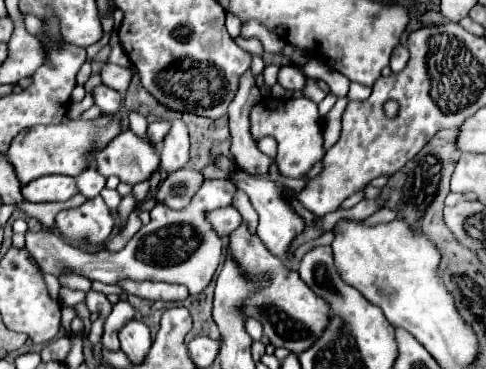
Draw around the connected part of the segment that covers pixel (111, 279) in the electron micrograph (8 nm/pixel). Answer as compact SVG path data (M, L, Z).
M206 178L198 192L192 196L190 204L182 210L172 210L170 206L156 204L150 212L150 224L142 226L124 250L110 254L104 248L98 252L86 252L70 246L54 230L26 232L26 248L36 258L38 266L54 276L60 276L64 268L72 268L74 274L82 274L90 280L100 280L104 284L116 284L122 278L130 280L160 280L184 284L190 294L200 294L220 262L222 240L208 222L206 214L230 206L236 194L236 186L230 180L210 180Z

